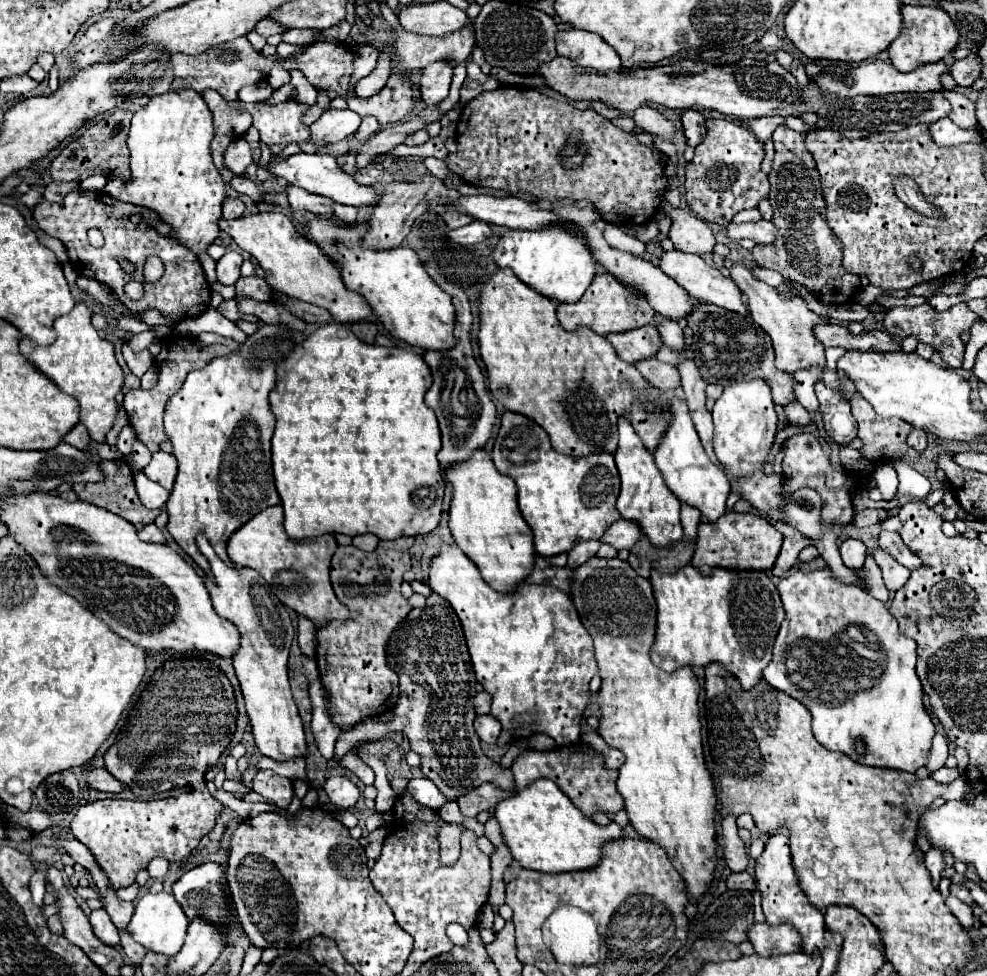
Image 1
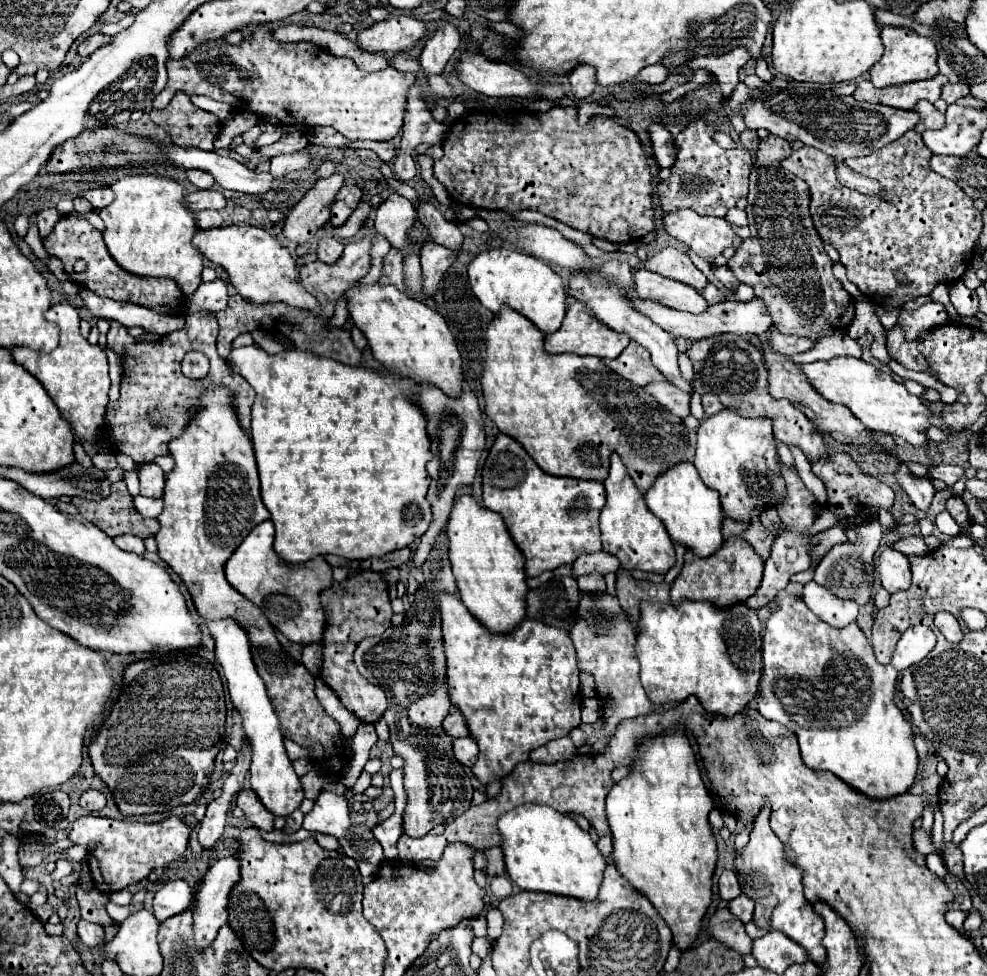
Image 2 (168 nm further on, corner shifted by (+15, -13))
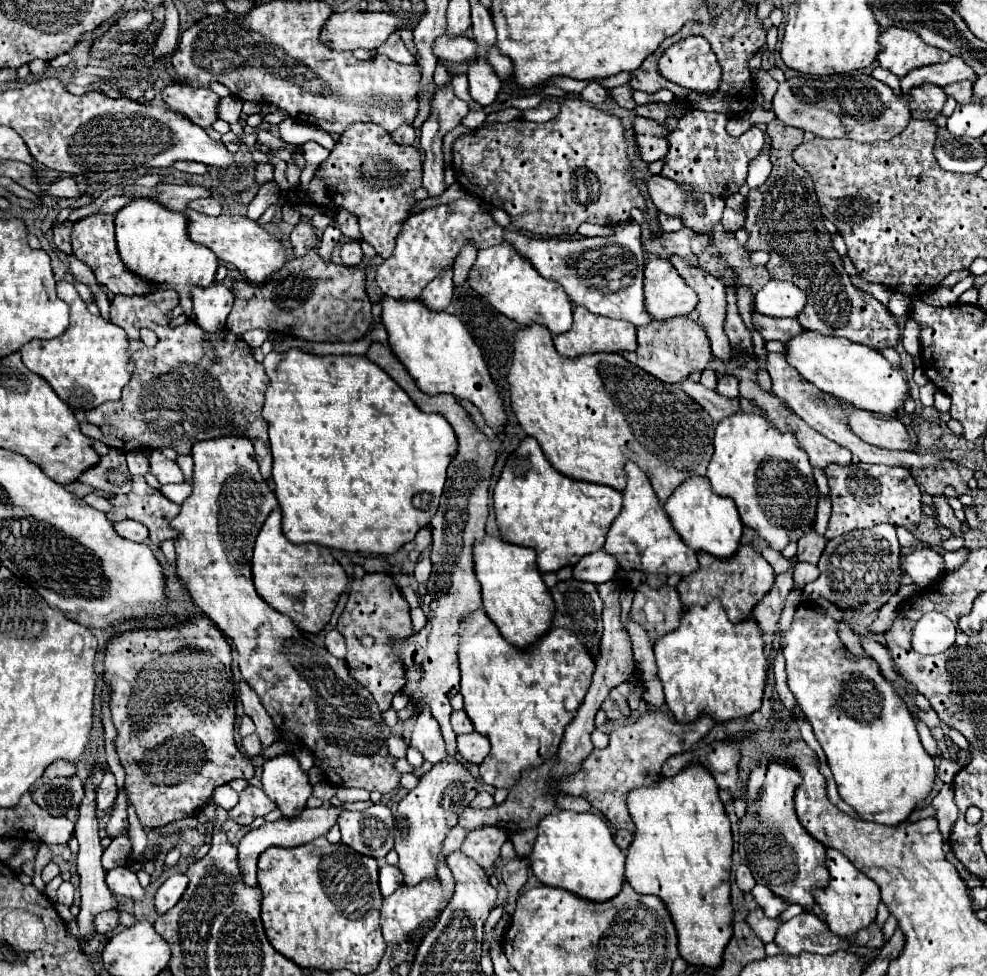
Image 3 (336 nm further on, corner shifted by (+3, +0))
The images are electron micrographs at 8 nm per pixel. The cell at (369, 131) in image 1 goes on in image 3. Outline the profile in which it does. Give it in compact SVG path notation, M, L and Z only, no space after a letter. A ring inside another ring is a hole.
M406 125L406 127L400 127L396 131L390 133L392 135L392 141L398 141L400 145L412 145L414 139L416 139L416 133L414 133L414 127Z

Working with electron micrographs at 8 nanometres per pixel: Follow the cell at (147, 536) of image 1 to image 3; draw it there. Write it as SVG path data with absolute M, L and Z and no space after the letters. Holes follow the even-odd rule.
M130 519L118 521L118 523L114 523L114 529L120 537L136 541L136 543L144 543L148 539L148 529L138 521L130 521Z

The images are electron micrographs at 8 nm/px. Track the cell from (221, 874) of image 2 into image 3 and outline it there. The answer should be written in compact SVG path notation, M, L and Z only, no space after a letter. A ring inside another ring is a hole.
M318 807L318 809L304 809L298 817L292 817L292 819L280 819L274 823L264 823L258 829L250 829L238 843L238 865L240 865L240 875L244 877L244 883L248 887L256 887L256 861L264 849L272 845L296 847L296 845L310 843L312 839L326 835L328 829L336 823L336 817L338 817L336 807Z

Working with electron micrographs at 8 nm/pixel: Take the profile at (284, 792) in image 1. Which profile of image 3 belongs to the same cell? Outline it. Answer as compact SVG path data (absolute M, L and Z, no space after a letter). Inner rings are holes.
M248 785L240 793L240 801L236 803L236 807L228 811L228 815L238 825L250 825L258 815L268 815L274 809L276 809L276 803L272 803L272 799L264 793L262 787Z

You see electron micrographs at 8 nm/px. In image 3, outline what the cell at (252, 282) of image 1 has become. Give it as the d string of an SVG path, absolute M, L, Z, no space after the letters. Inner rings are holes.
M362 241L362 251L364 259L358 267L324 261L316 249L310 249L304 257L290 259L288 265L262 287L250 281L236 281L232 287L236 301L228 315L226 329L236 337L242 337L252 329L264 329L268 333L288 333L308 341L360 341L372 325L372 303L364 291L364 265L372 263L376 257L374 247L366 241Z

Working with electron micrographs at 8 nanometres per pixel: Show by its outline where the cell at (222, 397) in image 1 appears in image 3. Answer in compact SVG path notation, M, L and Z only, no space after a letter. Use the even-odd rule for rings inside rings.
M236 435L198 441L192 447L192 457L192 493L180 505L178 517L174 517L170 523L178 531L178 537L174 539L178 577L186 583L194 603L224 631L226 637L234 641L240 673L244 681L256 691L272 721L282 733L296 733L302 743L312 749L316 765L324 769L330 783L390 793L398 787L400 773L394 769L394 759L386 751L390 727L386 727L382 721L382 713L376 707L372 695L350 677L344 659L336 659L324 647L310 643L288 615L272 609L254 589L250 573L254 539L270 511L278 507L278 499L258 469L252 441L248 437Z

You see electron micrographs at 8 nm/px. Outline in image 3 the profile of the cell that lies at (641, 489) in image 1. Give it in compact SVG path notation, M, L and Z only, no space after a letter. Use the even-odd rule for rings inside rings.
M626 461L626 475L628 483L624 489L624 505L618 517L610 525L604 551L618 557L618 565L622 571L640 569L644 573L656 573L656 575L692 573L698 567L696 551L690 549L676 533L666 511L660 507L660 501L650 485L650 479L632 461Z

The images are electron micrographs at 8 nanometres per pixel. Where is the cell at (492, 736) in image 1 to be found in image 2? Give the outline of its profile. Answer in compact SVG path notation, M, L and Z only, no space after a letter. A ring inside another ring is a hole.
M470 736L454 740L452 742L452 750L454 750L456 760L462 766L470 766L472 768L476 764L476 760L478 760L478 746L476 746L476 742Z

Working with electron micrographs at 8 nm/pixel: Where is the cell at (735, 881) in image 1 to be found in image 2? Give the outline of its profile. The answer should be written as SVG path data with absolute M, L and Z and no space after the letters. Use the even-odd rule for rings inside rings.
M740 894L738 898L734 898L732 902L728 902L728 906L730 906L730 912L736 914L744 924L746 924L746 922L752 922L754 902L752 902L746 894Z

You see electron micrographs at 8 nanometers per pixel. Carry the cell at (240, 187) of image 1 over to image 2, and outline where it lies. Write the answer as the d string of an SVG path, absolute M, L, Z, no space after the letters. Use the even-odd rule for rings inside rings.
M198 190L192 194L184 194L184 202L192 212L200 212L206 208L222 210L226 206L226 198L216 190Z

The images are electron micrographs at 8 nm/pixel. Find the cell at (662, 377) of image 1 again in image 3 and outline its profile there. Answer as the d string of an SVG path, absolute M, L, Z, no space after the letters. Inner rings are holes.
M686 377L684 381L678 383L678 387L688 393L688 397L692 397L698 405L702 405L710 417L718 423L722 421L724 417L728 417L728 413L736 413L740 411L740 401L738 399L728 399L728 397L722 397L718 395L716 391L710 391L706 389L700 381L692 381L690 377Z

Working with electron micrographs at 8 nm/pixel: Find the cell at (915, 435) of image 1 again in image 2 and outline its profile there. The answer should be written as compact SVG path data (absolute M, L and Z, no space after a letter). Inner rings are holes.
M900 464L894 474L896 474L900 486L902 486L902 488L906 490L906 494L910 496L912 504L914 504L918 510L928 510L928 508L930 508L930 502L932 502L932 498L934 498L934 494L936 494L932 482L928 482L926 478L914 478L912 472L910 472L910 468L904 466L904 464Z

